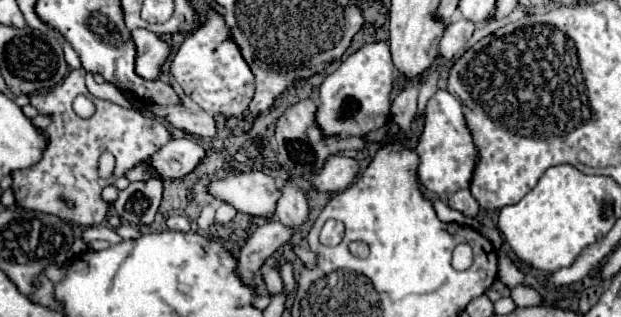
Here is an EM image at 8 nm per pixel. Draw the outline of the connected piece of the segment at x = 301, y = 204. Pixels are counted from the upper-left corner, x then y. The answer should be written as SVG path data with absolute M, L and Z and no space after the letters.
M288 178L282 186L282 196L278 198L274 216L282 222L282 224L290 224L290 226L300 226L302 222L306 222L308 218L308 202L304 192L298 188L294 178Z

